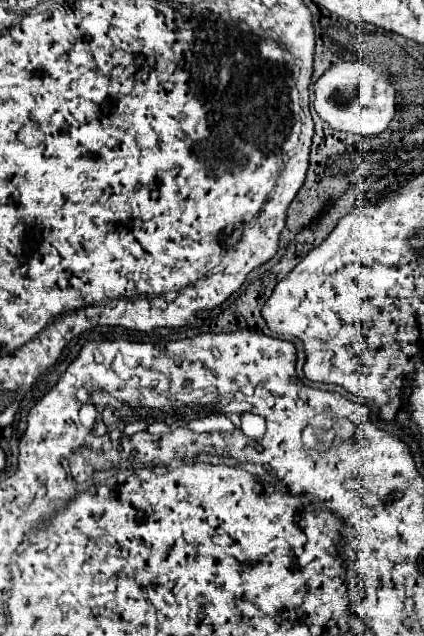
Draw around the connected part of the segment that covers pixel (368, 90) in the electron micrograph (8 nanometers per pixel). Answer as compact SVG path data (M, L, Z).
M338 60L314 82L314 110L334 130L358 134L362 138L382 134L396 114L396 90L382 70L362 60Z

